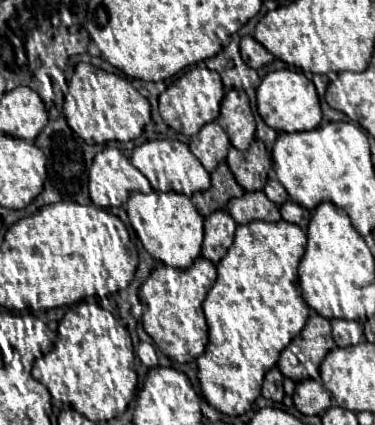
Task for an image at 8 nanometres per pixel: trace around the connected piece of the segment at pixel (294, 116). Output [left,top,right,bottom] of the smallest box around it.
[257,69,321,133]

